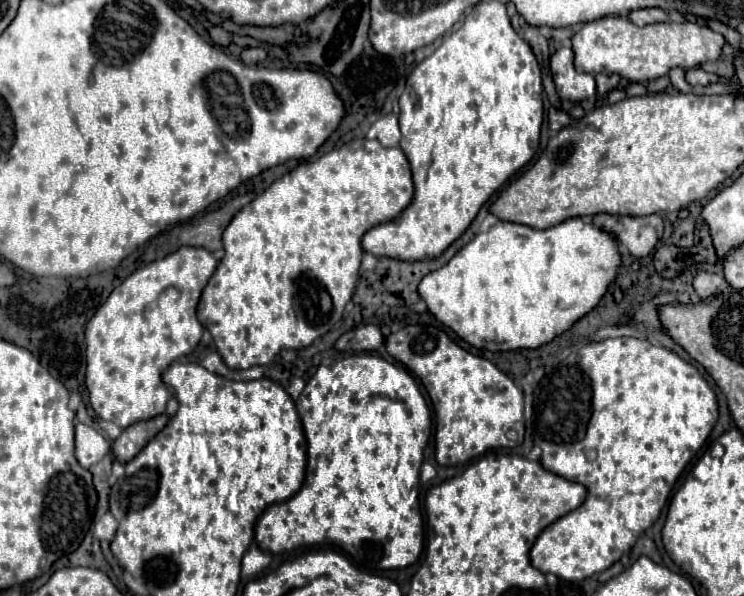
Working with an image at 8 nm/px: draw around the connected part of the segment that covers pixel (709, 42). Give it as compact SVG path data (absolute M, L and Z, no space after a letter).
M604 17L584 23L572 37L574 65L580 73L618 73L632 83L644 83L668 75L672 67L692 69L704 61L716 61L722 53L724 37L710 27L698 27L696 23L654 23L638 27L626 17Z

